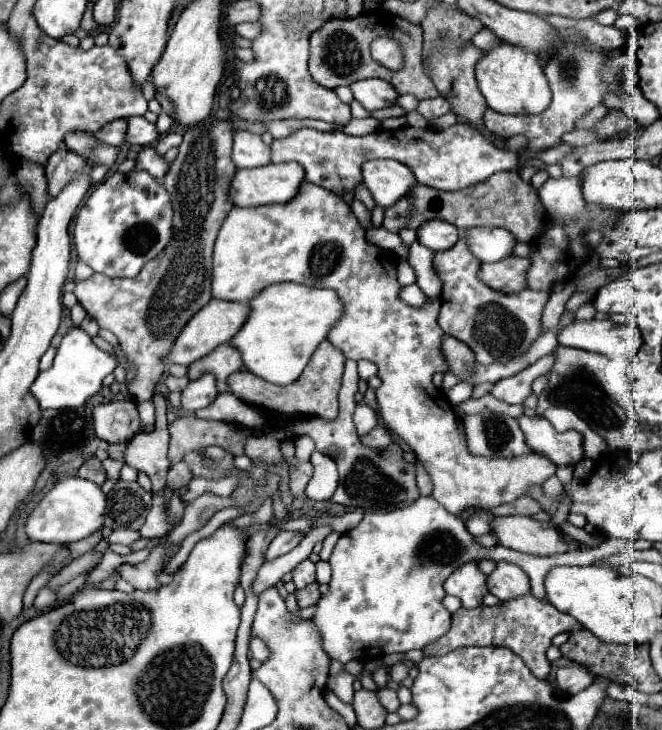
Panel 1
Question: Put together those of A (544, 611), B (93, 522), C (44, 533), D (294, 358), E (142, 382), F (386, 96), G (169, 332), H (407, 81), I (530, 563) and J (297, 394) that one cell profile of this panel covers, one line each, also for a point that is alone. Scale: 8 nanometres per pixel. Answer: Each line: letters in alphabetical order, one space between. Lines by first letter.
A
B C
D
E G
F
H
I
J

